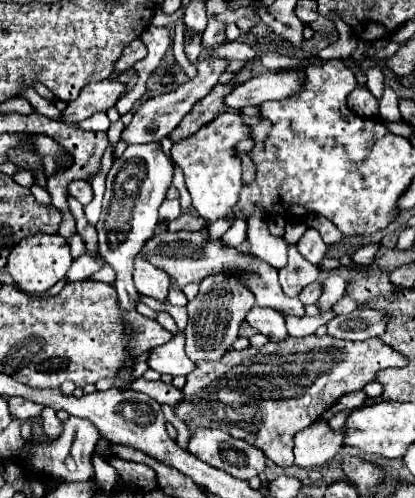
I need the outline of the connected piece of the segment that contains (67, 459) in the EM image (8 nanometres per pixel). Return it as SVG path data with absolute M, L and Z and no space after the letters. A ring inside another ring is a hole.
M70 416L64 422L64 430L60 438L52 444L44 446L30 446L26 450L26 470L32 472L44 472L44 474L56 474L60 480L66 482L92 482L94 480L94 468L92 468L92 454L94 446L98 442L98 430L88 420L80 420Z

